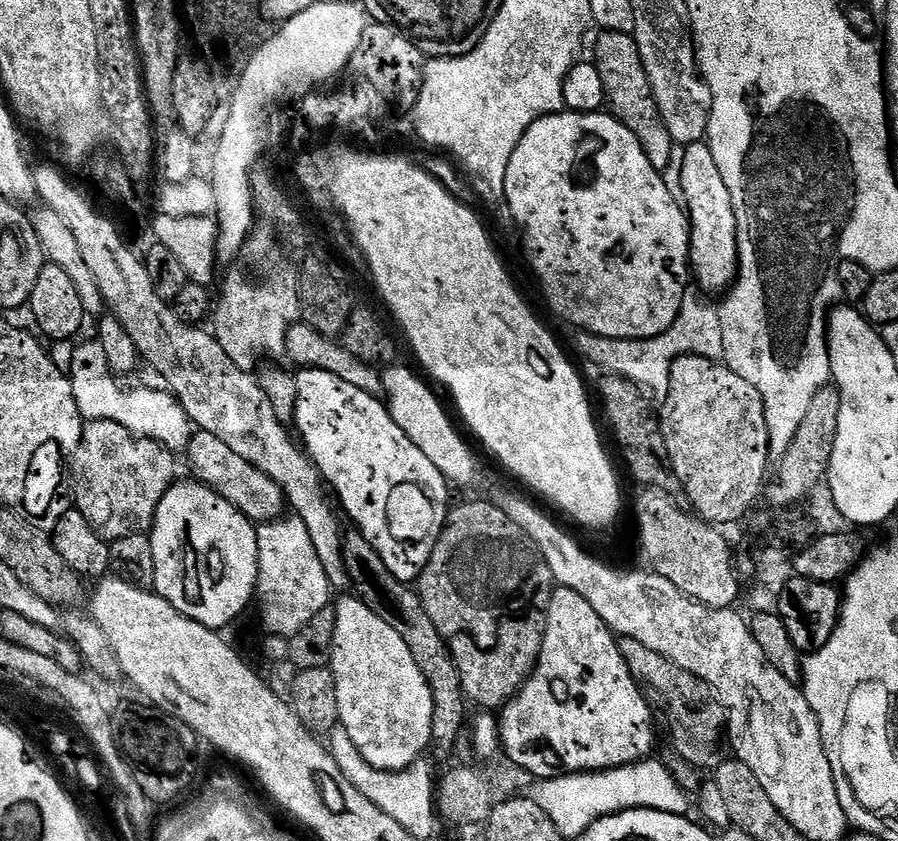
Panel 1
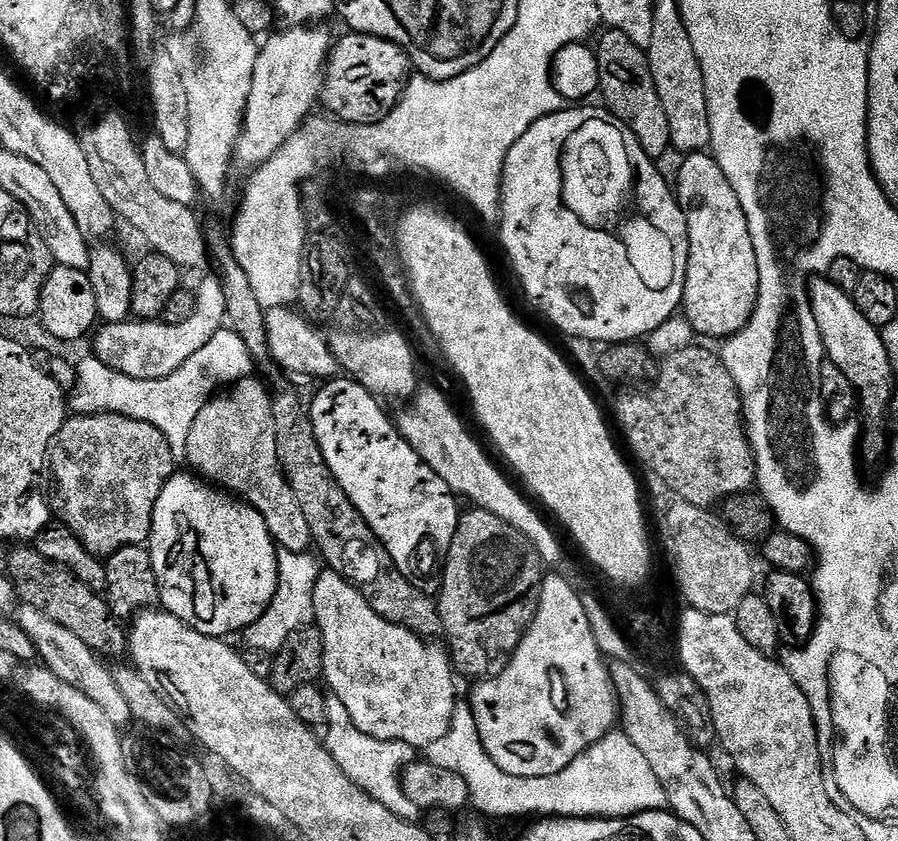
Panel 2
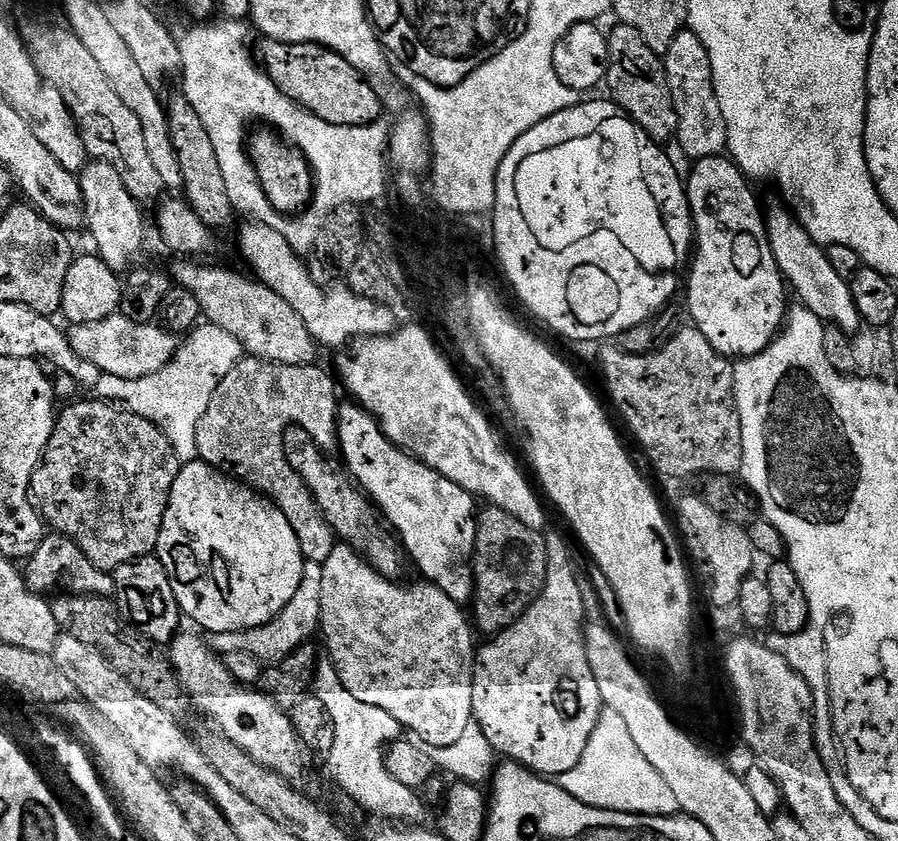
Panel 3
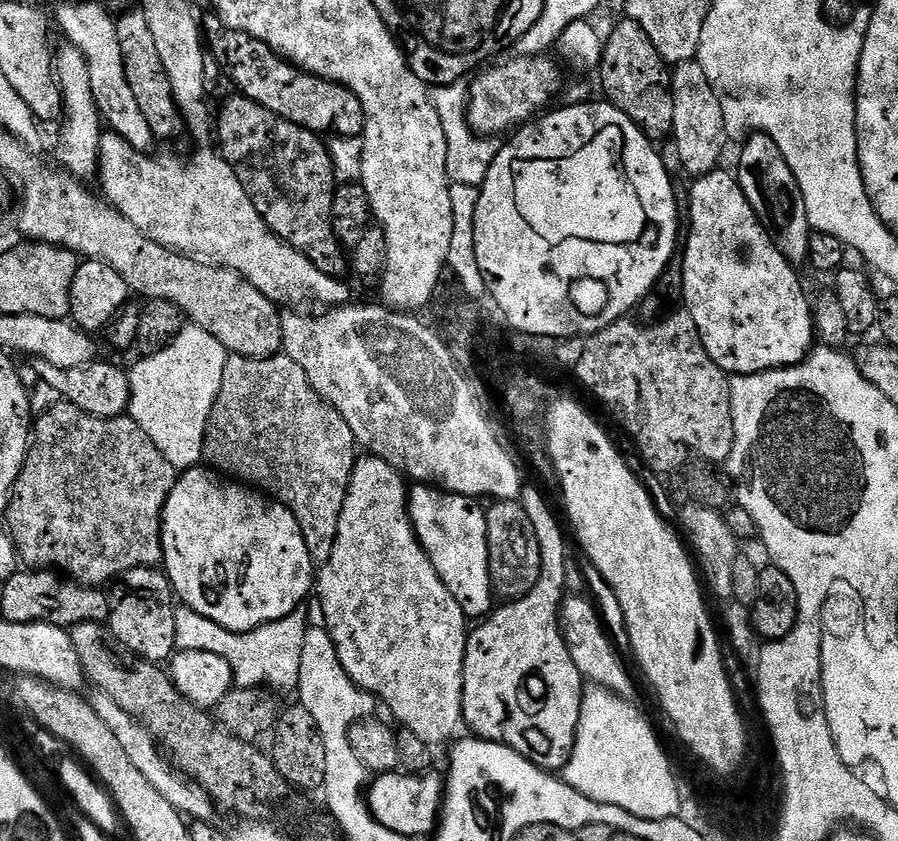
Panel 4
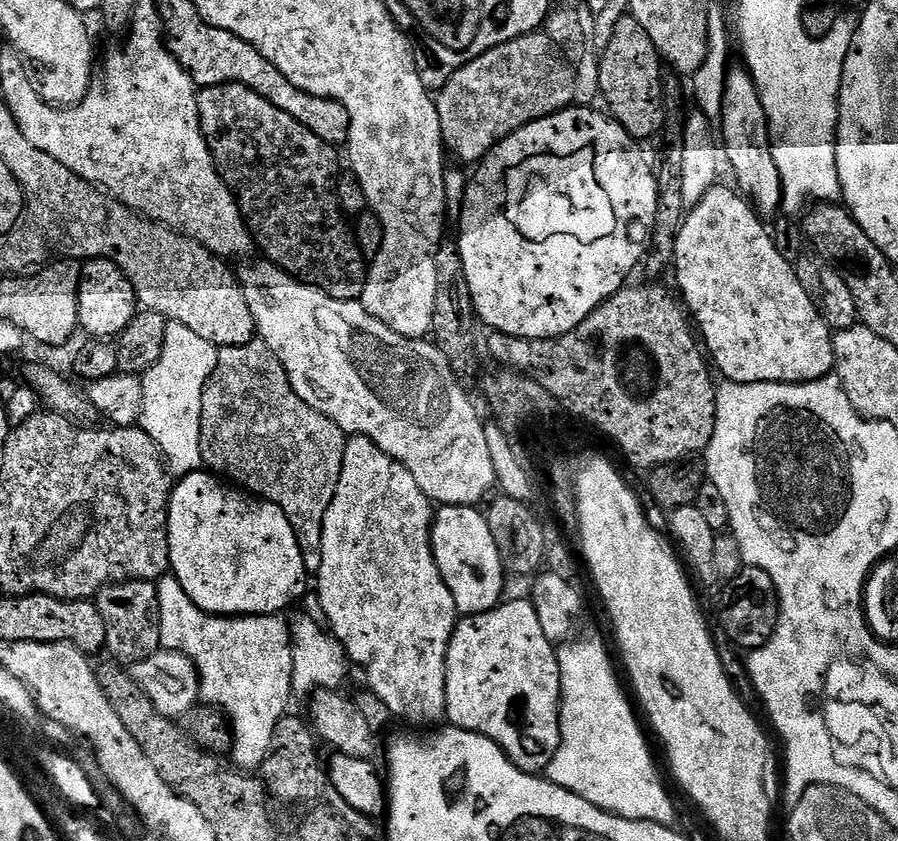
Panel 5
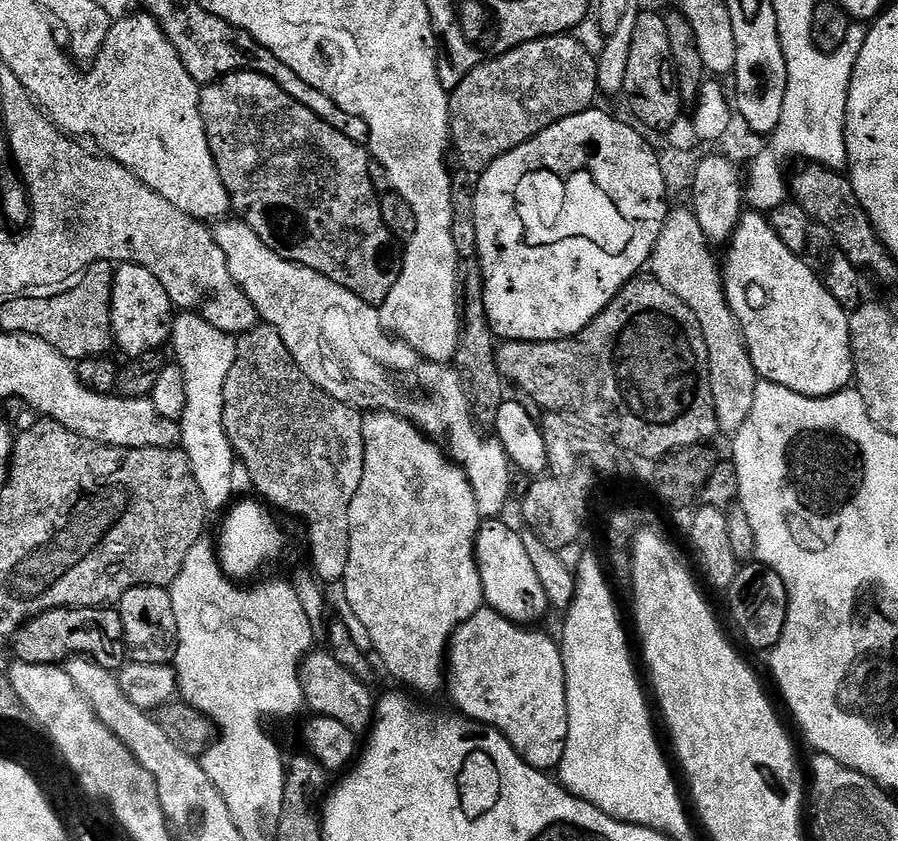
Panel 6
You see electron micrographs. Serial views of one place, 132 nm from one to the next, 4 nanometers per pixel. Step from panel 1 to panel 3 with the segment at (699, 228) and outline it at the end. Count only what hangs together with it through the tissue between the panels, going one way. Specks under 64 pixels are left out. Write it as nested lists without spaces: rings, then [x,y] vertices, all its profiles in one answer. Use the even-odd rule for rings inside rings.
[[[720,154],[697,160],[691,167],[686,187],[694,229],[694,255],[692,273],[688,276],[688,312],[696,323],[693,324],[695,331],[706,338],[717,356],[755,356],[770,343],[767,330],[756,328],[756,324],[768,324],[772,320],[772,308],[766,301],[756,300],[756,288],[768,296],[776,284],[768,272],[756,276],[756,267],[766,260],[766,252],[760,249],[755,234],[748,229],[749,221],[740,220],[740,212],[734,205],[720,201],[723,192],[736,192],[739,188],[741,191],[742,173],[731,159]]]

